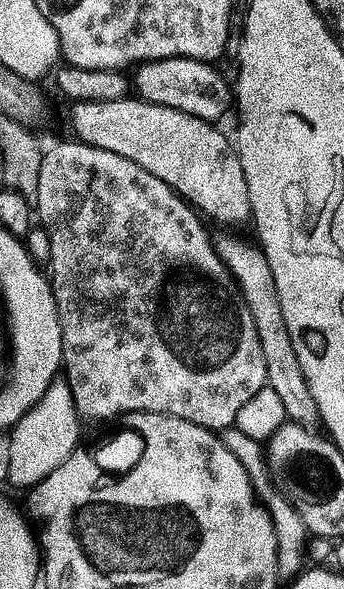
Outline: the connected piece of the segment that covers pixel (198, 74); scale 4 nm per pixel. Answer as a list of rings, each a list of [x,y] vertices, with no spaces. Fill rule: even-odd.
[[[165,59],[155,63],[143,63],[137,68],[132,87],[137,98],[152,105],[168,106],[208,123],[221,124],[221,119],[232,111],[232,87],[217,71],[217,66],[202,63],[198,59]]]

